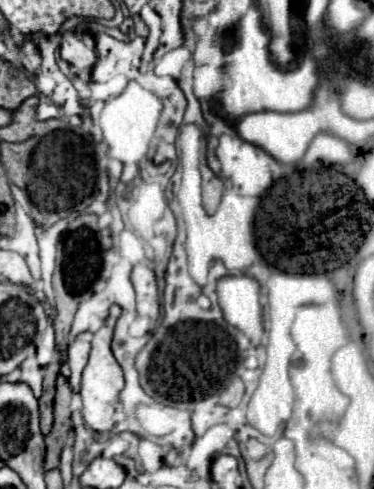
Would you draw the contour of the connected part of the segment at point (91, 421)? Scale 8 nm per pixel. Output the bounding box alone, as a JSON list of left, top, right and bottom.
[80,323,124,433]

